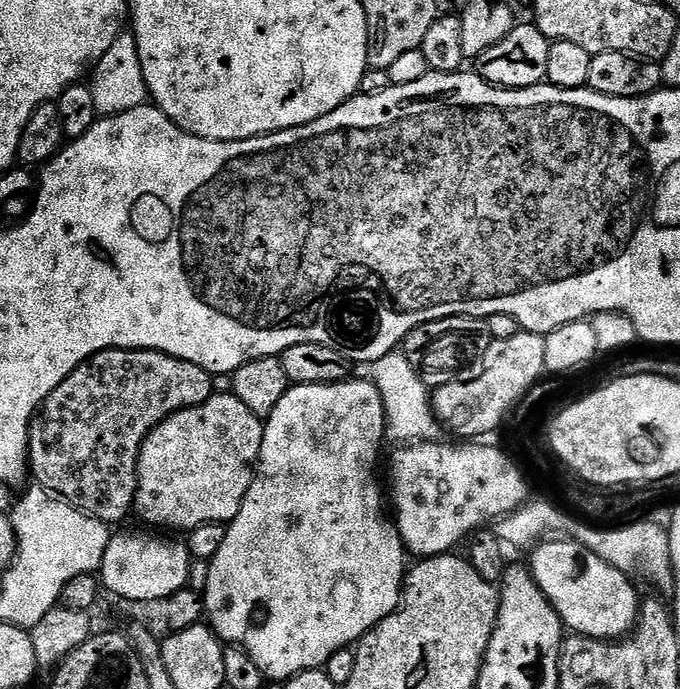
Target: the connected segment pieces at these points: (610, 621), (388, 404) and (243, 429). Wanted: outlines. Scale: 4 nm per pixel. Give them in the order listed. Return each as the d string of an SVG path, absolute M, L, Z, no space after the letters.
M571 538L545 539L531 549L530 556L532 577L569 633L613 641L633 630L638 609L637 585L626 573L602 562L598 554Z
M397 350L378 358L370 365L370 372L372 383L375 384L378 394L382 394L384 417L388 423L386 436L389 441L397 440L397 445L407 446L441 439L442 425L430 407L429 385L403 351Z
M214 394L206 402L202 402L193 408L183 408L181 412L175 412L170 418L166 418L150 435L142 442L142 450L138 454L136 463L136 502L134 505L135 515L140 515L148 525L156 530L172 530L168 528L181 528L184 534L203 524L222 524L227 525L238 514L242 502L246 498L248 488L252 484L254 475L254 465L260 459L262 450L262 438L264 437L264 420L256 416L251 410L241 402L237 396L231 394Z

